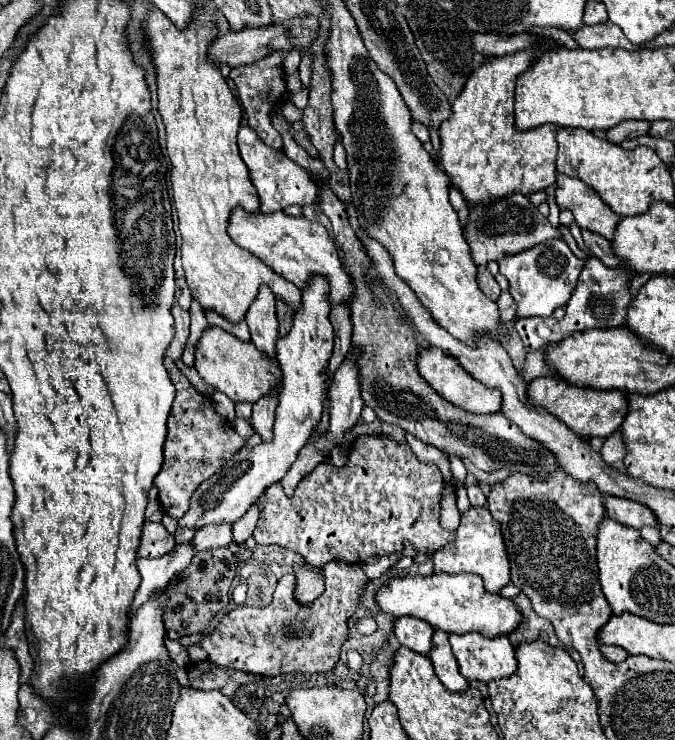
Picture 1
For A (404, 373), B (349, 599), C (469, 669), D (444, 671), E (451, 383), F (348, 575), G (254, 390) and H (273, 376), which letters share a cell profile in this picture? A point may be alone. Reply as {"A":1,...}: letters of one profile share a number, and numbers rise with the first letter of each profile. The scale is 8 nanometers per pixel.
{"A":1,"B":2,"C":3,"D":4,"E":5,"F":2,"G":6,"H":6}

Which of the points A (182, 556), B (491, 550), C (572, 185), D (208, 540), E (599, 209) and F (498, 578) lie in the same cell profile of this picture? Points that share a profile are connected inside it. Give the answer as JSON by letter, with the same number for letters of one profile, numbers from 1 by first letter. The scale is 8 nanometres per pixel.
{"A":1,"B":2,"C":3,"D":4,"E":3,"F":2}

